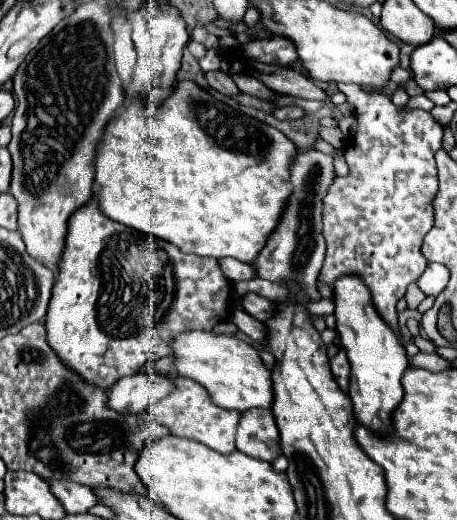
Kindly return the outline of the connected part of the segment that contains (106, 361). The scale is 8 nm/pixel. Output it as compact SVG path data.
M91 200L89 206L83 206L81 210L77 210L77 214L73 214L73 218L69 220L69 238L67 238L65 252L63 252L61 262L59 262L57 282L53 286L53 296L51 296L51 302L49 302L47 316L45 316L47 342L49 342L51 350L61 358L61 362L65 366L69 366L75 374L79 374L87 384L93 384L97 388L109 390L119 378L139 372L141 368L145 368L147 362L153 362L153 360L163 358L163 356L171 356L169 342L173 340L173 336L177 332L185 332L185 330L213 330L215 324L225 322L229 318L229 304L227 304L229 302L229 292L231 292L229 280L221 274L221 268L217 266L215 258L203 258L203 256L197 256L197 254L185 254L177 246L173 246L173 244L169 244L165 240L153 238L149 234L145 238L145 234L141 234L139 230L129 230L127 226L105 218L99 212L97 202Z

